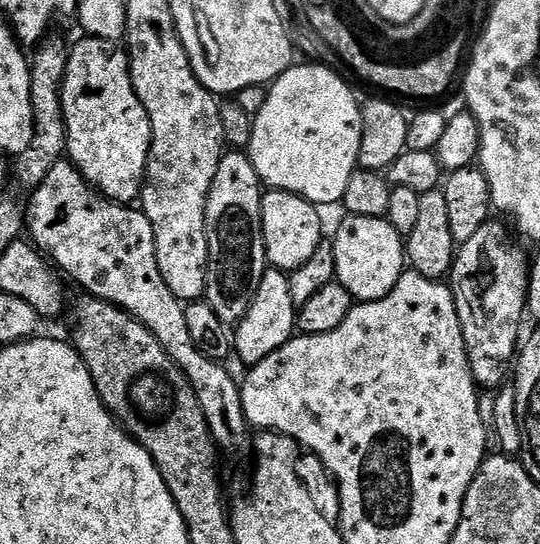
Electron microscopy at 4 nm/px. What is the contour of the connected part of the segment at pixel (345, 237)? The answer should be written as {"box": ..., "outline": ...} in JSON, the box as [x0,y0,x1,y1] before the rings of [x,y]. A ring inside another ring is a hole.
{"box":[334,216,405,302],"outline":[[[354,216],[344,217],[344,222],[335,230],[335,274],[334,277],[351,294],[352,299],[359,302],[376,302],[378,298],[384,298],[397,284],[397,280],[405,273],[405,238],[395,230],[393,224],[387,218],[356,218]]]}

